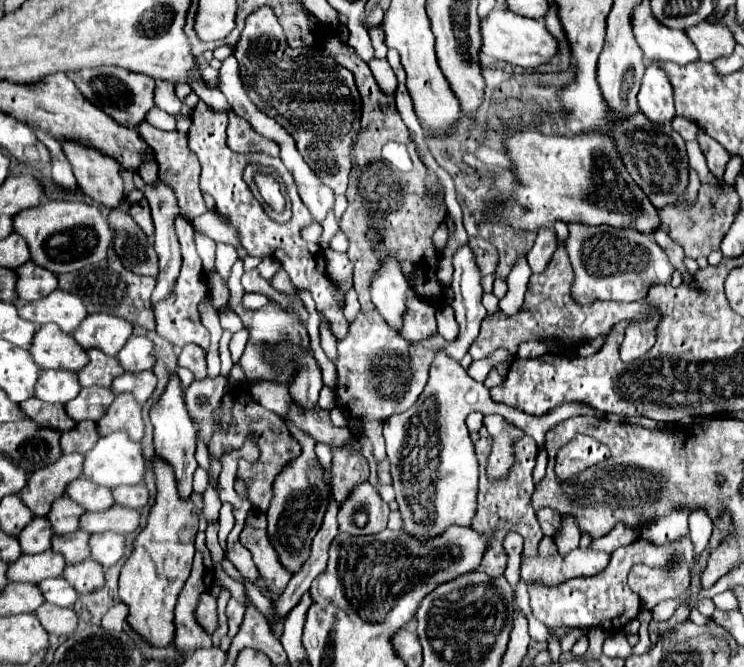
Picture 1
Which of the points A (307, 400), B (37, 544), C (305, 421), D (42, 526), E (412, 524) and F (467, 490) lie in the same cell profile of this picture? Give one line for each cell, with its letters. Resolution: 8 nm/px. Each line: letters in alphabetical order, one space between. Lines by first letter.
A
B D
C
E F

